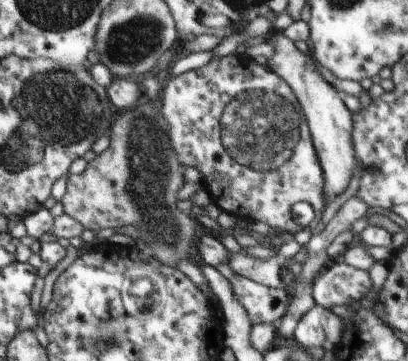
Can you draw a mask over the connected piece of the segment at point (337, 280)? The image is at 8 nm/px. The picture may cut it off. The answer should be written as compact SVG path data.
M332 262L318 274L311 288L311 297L322 308L330 308L333 305L352 305L360 301L373 287L368 271L358 270L347 264L334 264Z

